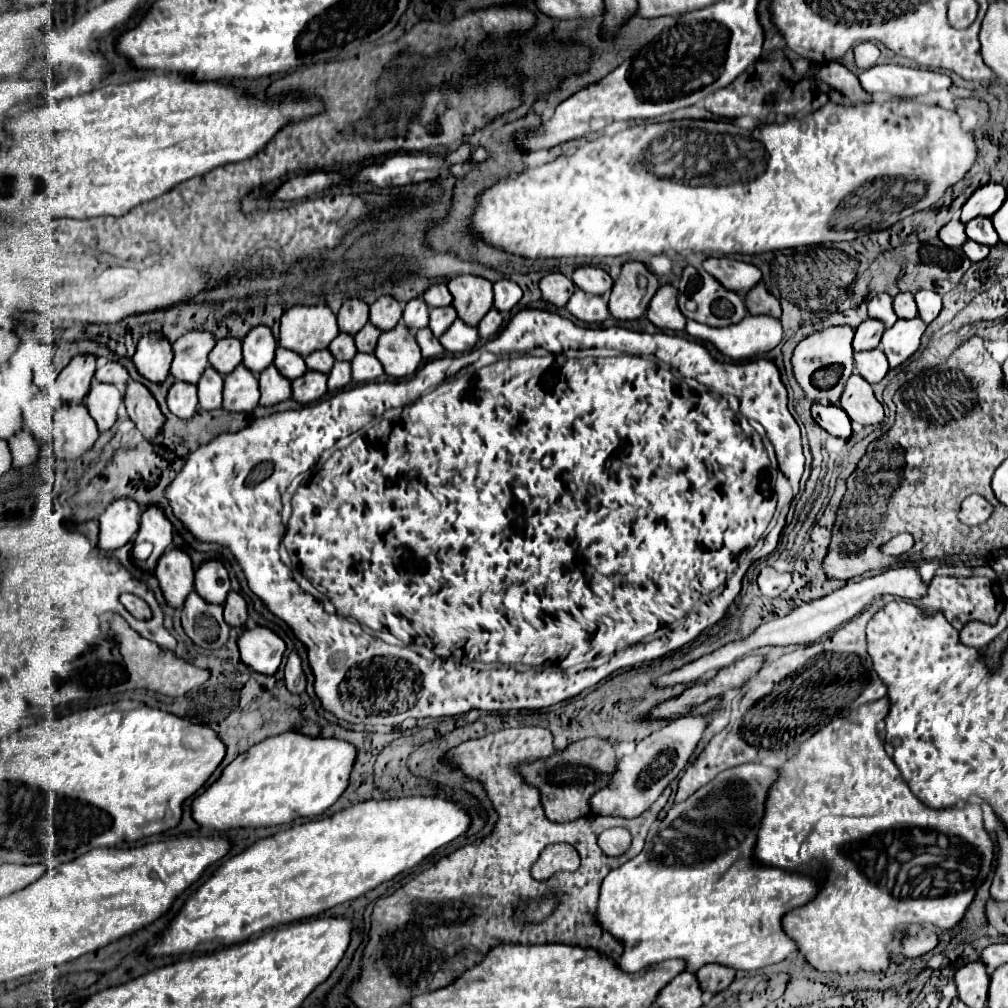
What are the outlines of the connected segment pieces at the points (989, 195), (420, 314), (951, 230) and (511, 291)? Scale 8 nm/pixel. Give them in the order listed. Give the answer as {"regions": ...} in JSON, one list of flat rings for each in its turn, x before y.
{"regions":[[[984,184,962,206,960,220,966,224,978,216,992,216,996,210,1000,210,1004,198,1006,198,1006,188,1002,184]],[[414,298,406,304,404,314,402,314,402,322,410,328,410,330,418,330,418,328,426,328,428,326,428,312,430,308,422,302,422,298]],[[950,220,946,226,942,226,940,230,940,240,950,246,950,248,956,248,956,246,962,246,968,236,964,232,964,224,960,220]],[[498,280,494,282,494,306,500,312,510,312,522,298,522,290,518,284,514,284,512,280]]]}

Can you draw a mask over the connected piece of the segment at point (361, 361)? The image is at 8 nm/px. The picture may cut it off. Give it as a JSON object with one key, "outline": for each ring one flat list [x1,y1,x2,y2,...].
{"outline":[[356,354,352,358,352,380,354,382,372,382,384,374,380,360,374,354]]}

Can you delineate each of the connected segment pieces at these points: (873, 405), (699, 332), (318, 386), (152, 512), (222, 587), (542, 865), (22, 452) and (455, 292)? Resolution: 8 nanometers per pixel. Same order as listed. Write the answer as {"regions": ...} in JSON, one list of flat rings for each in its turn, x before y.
{"regions":[[[852,374,840,396,842,410,858,424,878,424,884,418,882,404,874,398,872,386,858,374]],[[748,314,742,322,738,322,736,326,724,326,724,328,712,328,712,326,700,326,700,322,692,322,688,320,686,324,686,332,694,338,700,340,708,340,712,342,722,354,726,354,732,360,742,360,742,358,752,358,758,354,764,354,768,350,772,350,780,340,782,340,782,326,778,318,772,316,752,316]],[[308,370,304,376,300,376,292,382,294,400,298,400,300,404,320,400,326,394,326,380,328,380,328,374,324,376,316,370]],[[156,504,146,506,142,520,140,520,140,530,138,530,136,542,152,542,154,544,152,554,138,564,142,570,152,572,160,554,172,544,172,524,160,506,156,506]],[[204,560,196,568,194,588,206,602,224,604,230,590,230,578,224,564,220,560]],[[550,845,544,848,531,869,531,875,534,880,548,880,558,872,574,872,580,866,580,856,577,852,575,859,556,860,552,852,557,849,550,849]],[[20,430,20,434,16,434,16,438,8,440,8,446,12,452,12,466,14,468,22,468,22,466,32,464,40,454,40,442,28,430]],[[456,276,448,280,452,294,452,306,458,318,470,326,476,326,482,316,492,308,492,284,480,276]]]}

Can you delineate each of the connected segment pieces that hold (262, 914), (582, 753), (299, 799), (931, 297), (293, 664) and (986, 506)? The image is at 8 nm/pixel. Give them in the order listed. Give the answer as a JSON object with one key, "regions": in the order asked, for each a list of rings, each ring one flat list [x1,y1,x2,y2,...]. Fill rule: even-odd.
{"regions":[[[406,796,390,800,366,800,352,808,340,810,328,818,296,824,288,830,280,830,274,836,254,842,244,852,228,858,218,870,192,894,182,912,172,920,162,940,148,948,150,956,166,956,180,952,212,952,222,946,232,946,248,940,248,936,290,924,302,918,318,916,324,910,358,898,378,884,392,880,396,874,418,866,440,846,450,844,470,828,470,814,452,800,438,796]],[[586,738,570,744,566,750,556,752,546,760,526,764,522,776,526,782,534,784,542,794,542,806,552,822,574,822,592,812,588,806,588,796,596,794,602,786,608,786,612,774,616,772,616,742,608,738]],[[302,732,270,736,224,768,220,780,192,802,192,816,200,826,220,832,244,826,276,826,300,816,320,816,348,788,356,756,356,746,340,738,312,738]],[[920,290,914,294,916,304,918,304,918,316,930,324,942,310,942,296,934,290]],[[296,650,290,652,286,668,284,668,284,678,286,678,286,688,294,694,302,694,306,690,306,674,302,670,302,660]],[[972,494,968,496,964,502,962,502,962,508,960,508,960,520,964,524,982,524,990,518,994,506,978,494]]]}

